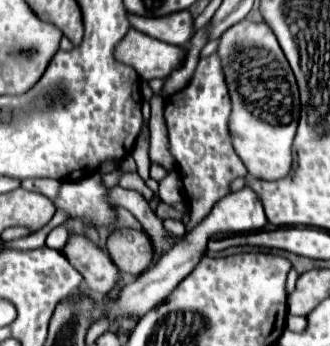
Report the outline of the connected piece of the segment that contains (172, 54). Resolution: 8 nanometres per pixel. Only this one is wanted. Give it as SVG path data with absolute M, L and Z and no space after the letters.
M129 28L129 32L117 42L113 56L115 60L121 60L123 64L135 68L143 80L163 80L179 66L183 60L183 50L179 46L169 46L157 38L149 38L135 28Z

